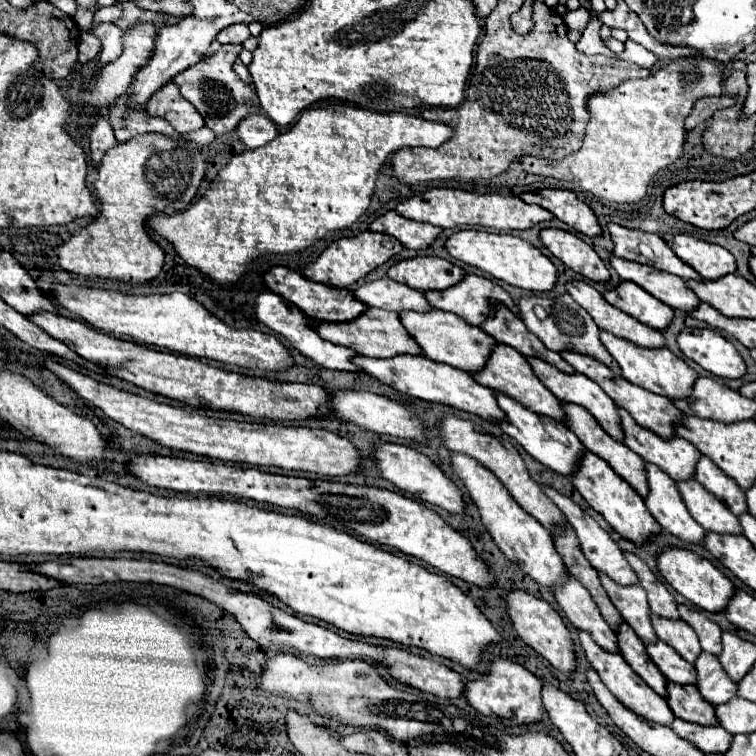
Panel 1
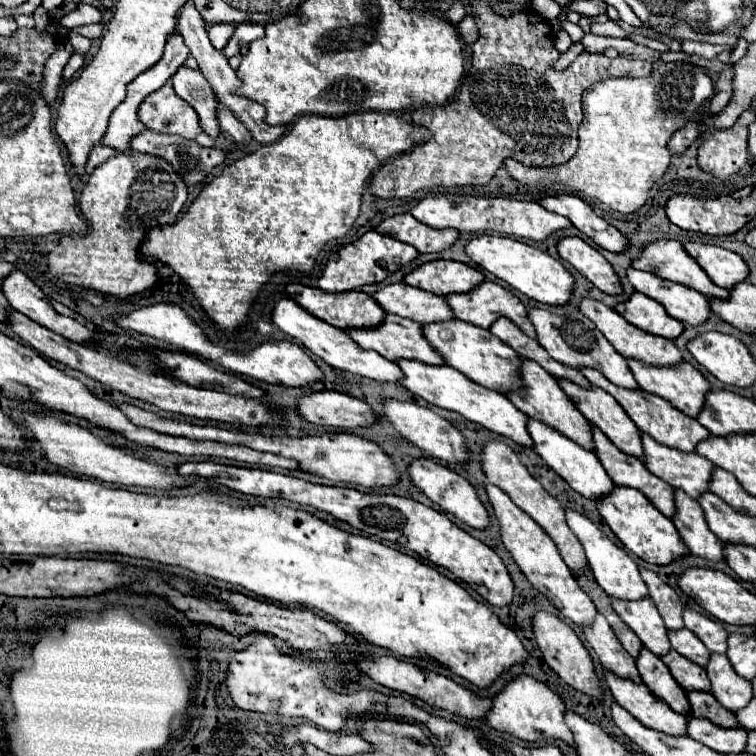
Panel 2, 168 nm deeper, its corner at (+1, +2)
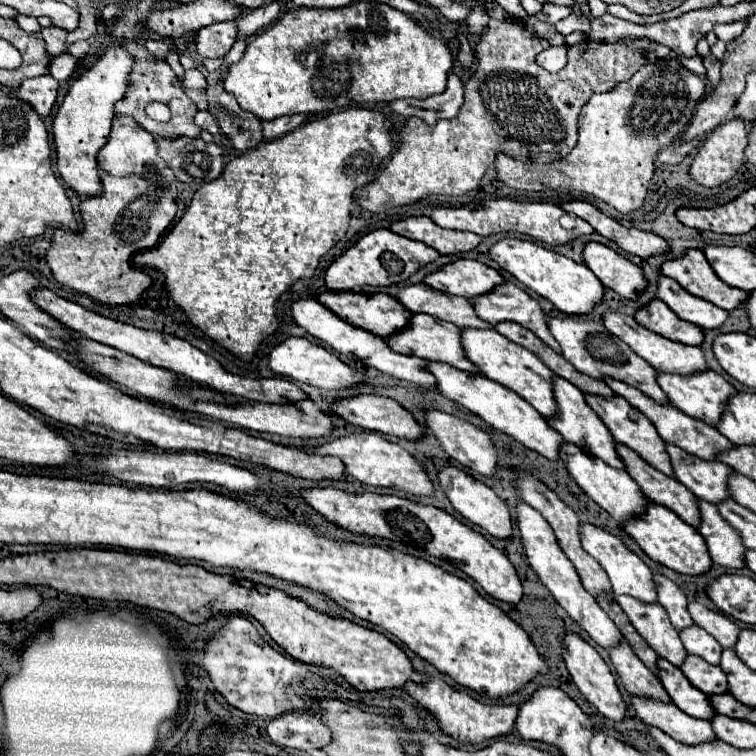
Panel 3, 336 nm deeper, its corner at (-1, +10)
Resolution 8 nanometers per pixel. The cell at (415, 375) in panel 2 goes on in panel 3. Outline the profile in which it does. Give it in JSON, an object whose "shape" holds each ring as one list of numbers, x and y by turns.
{"shape":[[430,363,428,369,438,379,438,391,444,397,448,397,448,399,464,405,466,409,470,409,472,413,476,413,478,417,482,417,490,427,494,427,494,429,498,429,498,431,514,437,524,447,528,447,528,449,532,449,532,451,536,451,536,453,540,453,540,455,544,455,544,457,548,457,552,461,560,461,560,445,564,443,564,439,520,395,516,395,514,391,510,391,504,385,498,385,496,381,492,381,492,379,484,377,484,375,460,371,460,369,454,369,450,365,444,365,444,363]]}

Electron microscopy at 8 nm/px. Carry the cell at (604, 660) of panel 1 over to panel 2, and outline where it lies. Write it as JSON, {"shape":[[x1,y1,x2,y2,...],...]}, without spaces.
{"shape":[[604,669,604,679,616,703,634,715,642,725,668,735,686,735,686,715,674,713,660,697,654,697,644,683,622,679,608,673,608,669]]}

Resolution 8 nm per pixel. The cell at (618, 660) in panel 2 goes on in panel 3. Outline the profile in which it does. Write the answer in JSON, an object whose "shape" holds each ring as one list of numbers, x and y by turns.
{"shape":[[626,641,620,643,618,647,610,649,610,659,622,679,622,685,626,687,626,691,630,695,670,703,670,697,668,697,666,689,660,685,658,677,632,653,632,649]]}

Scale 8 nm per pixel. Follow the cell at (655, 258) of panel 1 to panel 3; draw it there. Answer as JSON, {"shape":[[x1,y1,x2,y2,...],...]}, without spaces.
{"shape":[[690,249,682,259,666,261,662,265,662,275,678,281,688,293,706,299,726,311,738,309,744,303,744,297,748,297,748,293,724,285,724,281,712,273,708,259,698,249]]}

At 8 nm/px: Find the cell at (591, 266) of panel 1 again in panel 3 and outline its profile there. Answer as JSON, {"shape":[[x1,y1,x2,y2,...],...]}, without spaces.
{"shape":[[588,243,584,247,584,261,608,289,614,289,624,299,634,301,648,287,642,269,606,245]]}

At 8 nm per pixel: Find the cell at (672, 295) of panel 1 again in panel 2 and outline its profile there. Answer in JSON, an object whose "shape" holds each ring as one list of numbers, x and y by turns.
{"shape":[[630,267,626,275,636,291,662,303,668,315,674,319,690,325,700,325,710,317,708,301,696,289,686,289,686,285,662,281,662,277,654,277,652,273,638,271,634,267]]}

